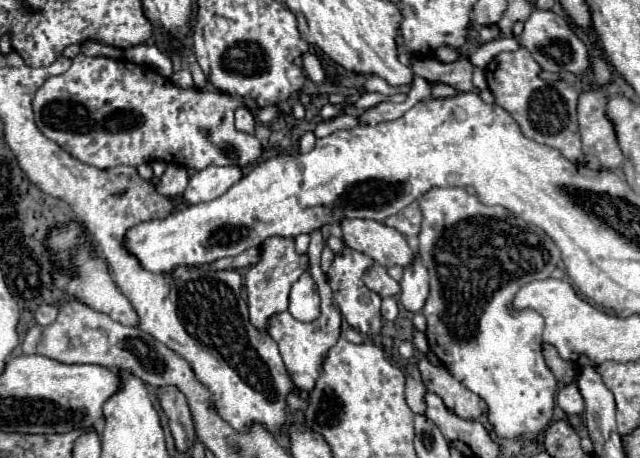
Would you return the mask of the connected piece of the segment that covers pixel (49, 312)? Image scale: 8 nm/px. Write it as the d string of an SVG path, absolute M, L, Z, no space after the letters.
M44 303L44 305L40 305L38 309L36 309L36 313L34 313L34 317L36 317L36 323L38 325L52 325L54 321L56 321L56 317L58 317L58 305L50 305L50 303Z

